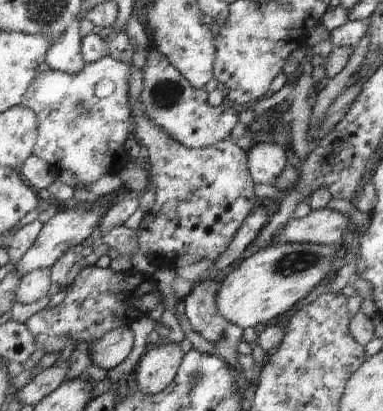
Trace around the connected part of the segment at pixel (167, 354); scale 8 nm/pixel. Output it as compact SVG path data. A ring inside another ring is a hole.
M179 343L155 346L144 354L135 369L137 387L143 393L155 395L167 389L178 376L184 353Z

